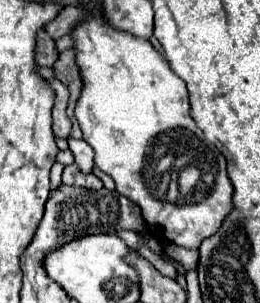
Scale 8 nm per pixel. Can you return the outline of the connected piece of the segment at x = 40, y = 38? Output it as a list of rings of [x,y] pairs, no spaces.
[[[41,30],[37,32],[37,48],[35,48],[35,62],[39,66],[53,66],[57,60],[57,50],[55,50],[55,42]]]

